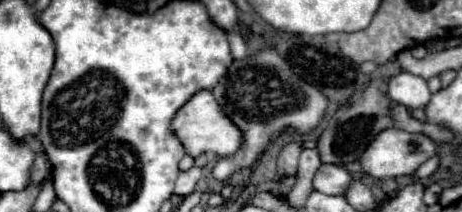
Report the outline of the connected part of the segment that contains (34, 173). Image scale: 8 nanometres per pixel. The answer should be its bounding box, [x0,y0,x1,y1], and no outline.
[31,153,49,183]

